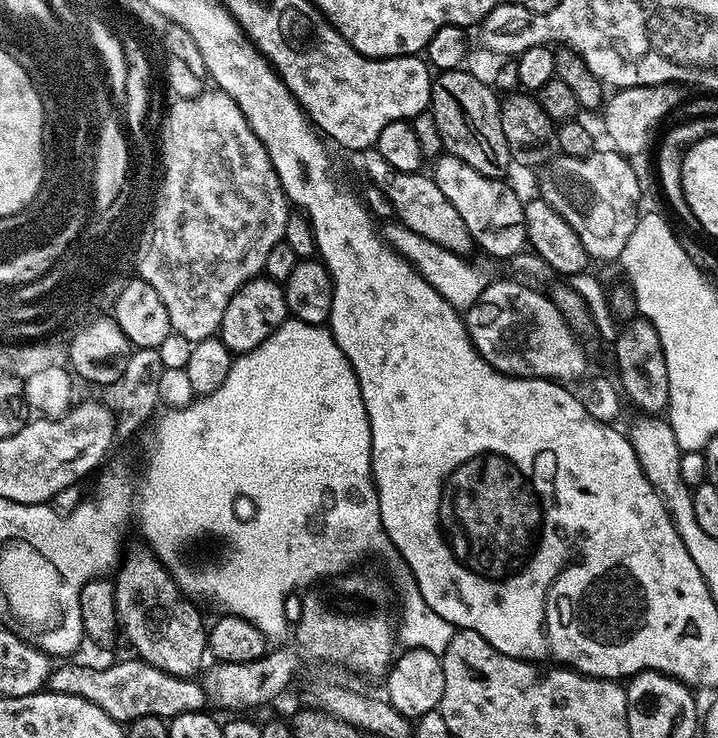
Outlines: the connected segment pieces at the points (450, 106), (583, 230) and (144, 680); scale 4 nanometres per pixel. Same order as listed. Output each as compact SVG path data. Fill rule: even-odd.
M467 69L439 73L433 81L430 111L449 155L473 166L480 174L503 179L506 170L512 166L512 159L502 131L501 101L493 91L495 89L491 85L474 78Z
M595 150L582 159L561 155L555 161L552 177L544 184L542 199L574 226L574 234L582 238L582 246L586 246L593 261L616 262L622 250L626 250L630 234L634 234L640 190L638 172L628 165L629 157L615 150L607 151Z
M139 658L131 659L120 660L117 664L108 664L105 668L91 668L88 664L68 664L72 662L57 663L51 675L48 676L47 691L86 698L86 702L94 702L94 706L106 710L106 714L110 714L110 718L121 722L131 722L147 716L171 718L181 716L187 712L205 711L206 705L204 703L209 702L210 696L206 691L205 685L201 681L199 684L199 679L166 674L162 670L150 666L145 660Z

